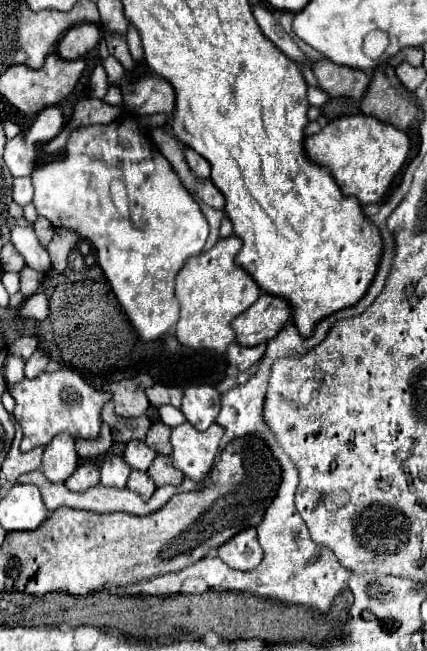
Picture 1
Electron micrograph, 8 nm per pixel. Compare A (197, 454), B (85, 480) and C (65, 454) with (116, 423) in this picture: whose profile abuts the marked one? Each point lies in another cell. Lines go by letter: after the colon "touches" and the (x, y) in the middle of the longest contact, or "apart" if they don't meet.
A: apart
B: apart
C: apart

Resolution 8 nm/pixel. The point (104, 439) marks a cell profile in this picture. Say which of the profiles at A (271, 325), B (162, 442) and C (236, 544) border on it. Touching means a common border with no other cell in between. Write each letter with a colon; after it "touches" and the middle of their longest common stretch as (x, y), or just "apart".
A: apart
B: apart
C: apart

